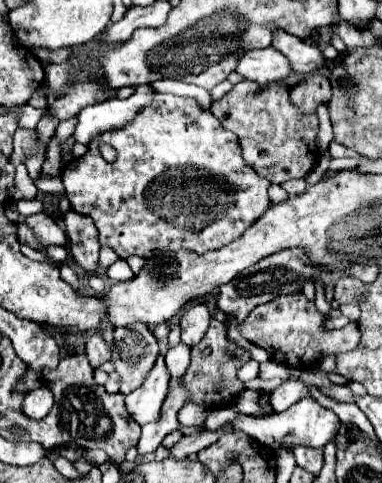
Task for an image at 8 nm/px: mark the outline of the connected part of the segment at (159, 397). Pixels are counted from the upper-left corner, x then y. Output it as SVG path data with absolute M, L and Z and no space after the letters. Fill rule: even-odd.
M159 355L157 363L151 369L145 383L125 397L127 411L135 419L135 423L145 425L145 423L159 419L161 405L163 405L163 399L167 395L167 387L169 387L169 375L167 375L165 361Z

